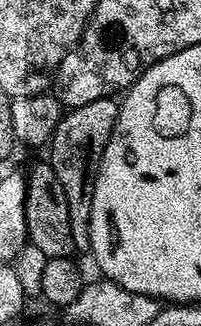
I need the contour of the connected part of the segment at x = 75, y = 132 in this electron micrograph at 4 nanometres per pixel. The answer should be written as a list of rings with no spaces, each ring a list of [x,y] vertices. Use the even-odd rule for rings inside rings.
[[[85,105],[72,107],[57,125],[49,144],[51,168],[53,173],[57,173],[57,181],[61,181],[61,189],[65,189],[65,201],[69,201],[69,225],[76,252],[86,252],[91,246],[91,202],[95,172],[99,170],[103,150],[114,128],[112,119],[85,119]]]

